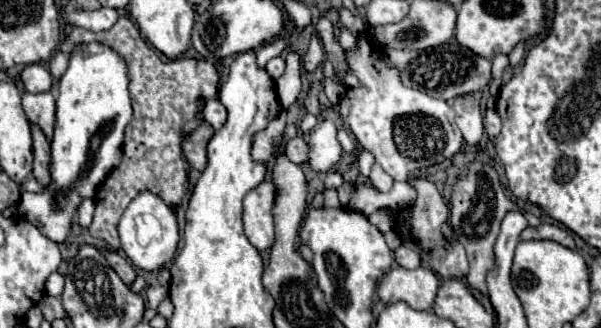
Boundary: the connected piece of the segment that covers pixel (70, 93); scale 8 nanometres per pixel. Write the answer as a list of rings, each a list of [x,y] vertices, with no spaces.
[[[97,41],[75,45],[69,67],[59,79],[57,125],[51,143],[51,185],[43,193],[23,191],[17,205],[19,215],[55,243],[63,243],[79,203],[85,197],[93,197],[97,185],[121,163],[123,131],[131,117],[125,59],[109,45]]]

